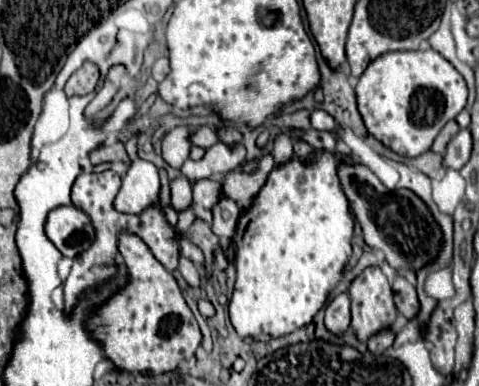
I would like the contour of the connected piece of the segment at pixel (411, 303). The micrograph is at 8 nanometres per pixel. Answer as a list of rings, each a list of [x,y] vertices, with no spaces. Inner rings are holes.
[[[397,275],[393,281],[393,295],[395,295],[395,305],[397,311],[405,317],[405,319],[413,319],[419,313],[419,299],[417,299],[417,291],[415,287],[403,277]]]

